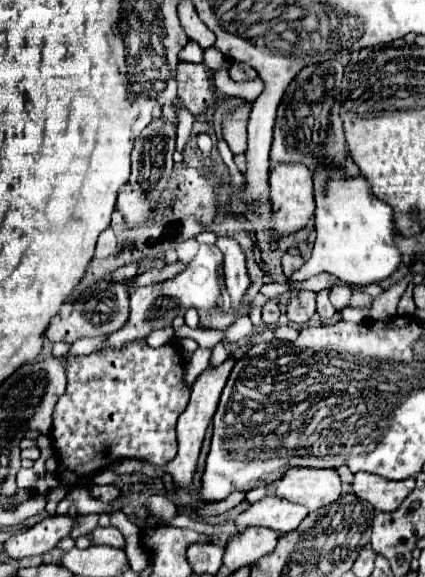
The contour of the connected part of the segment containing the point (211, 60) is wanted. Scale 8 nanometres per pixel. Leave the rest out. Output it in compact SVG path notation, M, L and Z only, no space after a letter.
M210 47L210 49L204 51L204 63L208 65L210 71L216 73L224 67L224 55L220 51L214 51L214 47Z

